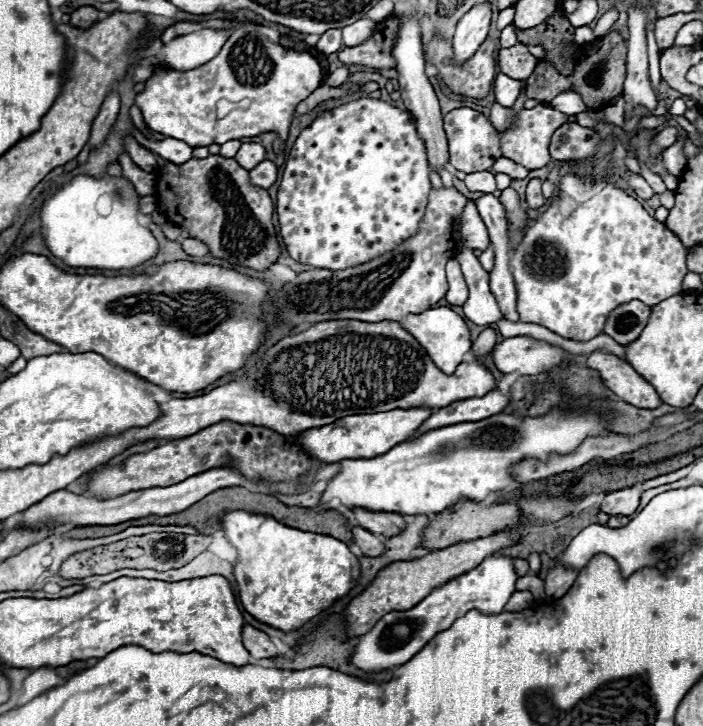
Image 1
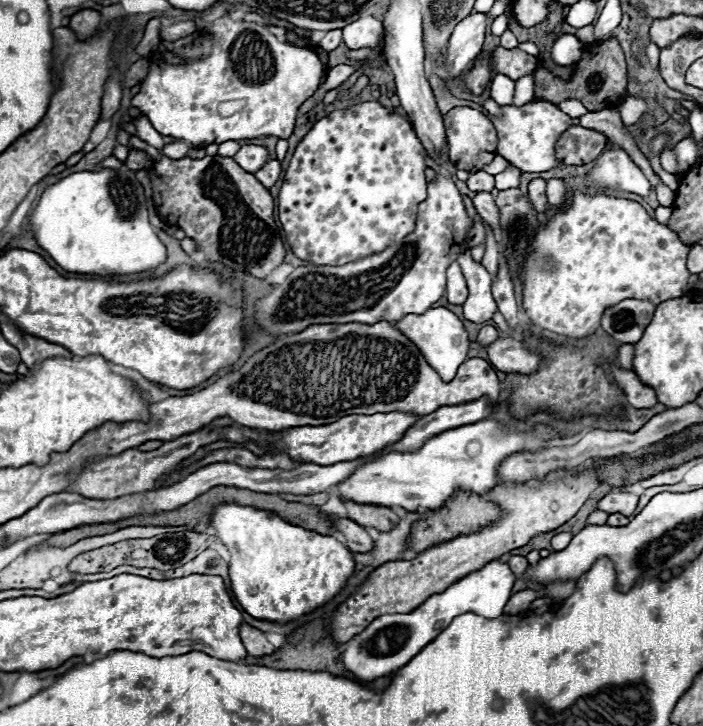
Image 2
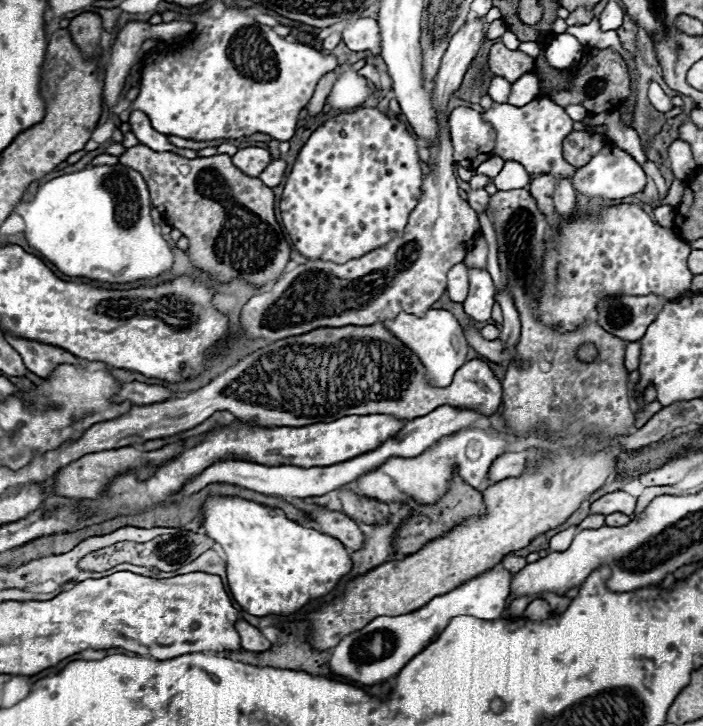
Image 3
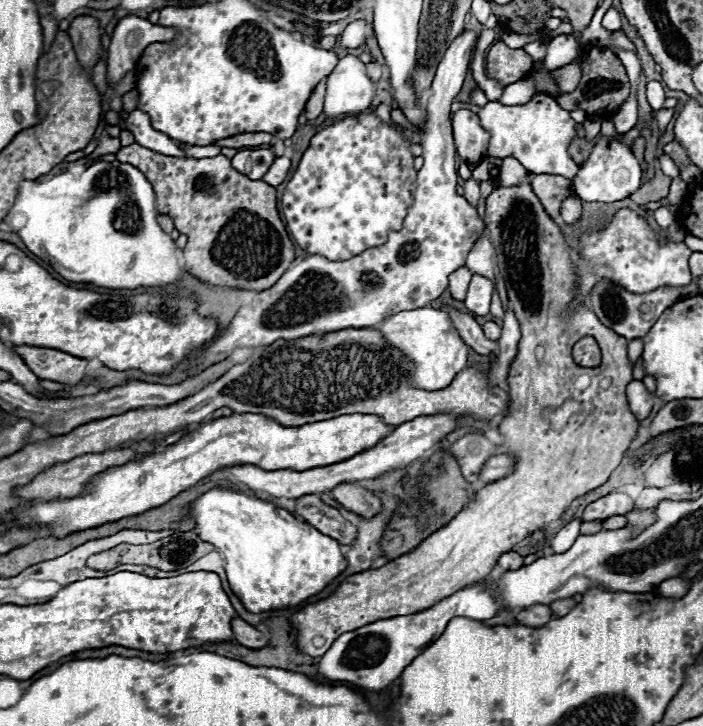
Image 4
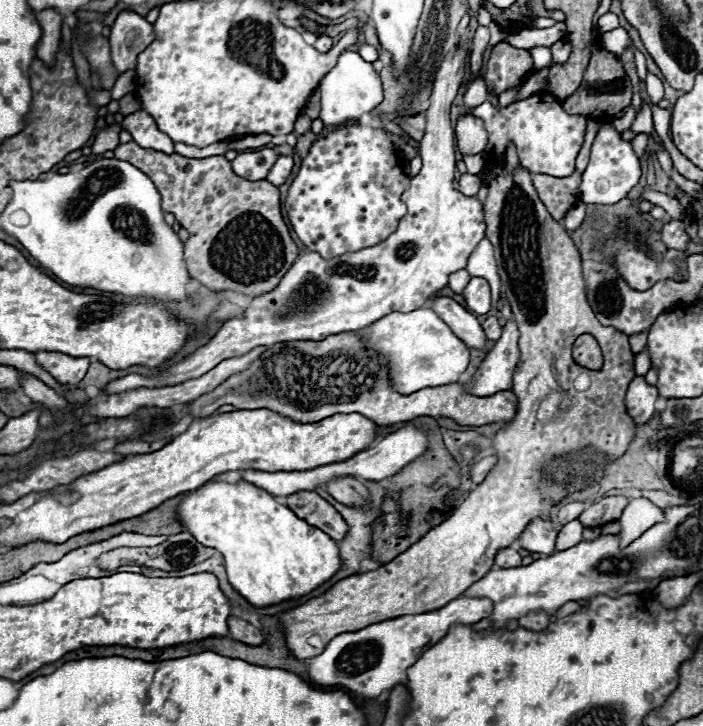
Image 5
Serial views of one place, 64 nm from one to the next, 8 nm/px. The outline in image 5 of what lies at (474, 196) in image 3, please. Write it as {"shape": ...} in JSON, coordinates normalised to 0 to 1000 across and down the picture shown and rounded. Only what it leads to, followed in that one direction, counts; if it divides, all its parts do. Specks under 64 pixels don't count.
{"shape":[[[654,240],[651,242],[651,253],[654,253],[654,264],[660,264],[660,267],[666,267],[666,270],[674,270],[674,267],[680,267],[680,259],[686,256],[686,248],[677,242],[677,240]]]}

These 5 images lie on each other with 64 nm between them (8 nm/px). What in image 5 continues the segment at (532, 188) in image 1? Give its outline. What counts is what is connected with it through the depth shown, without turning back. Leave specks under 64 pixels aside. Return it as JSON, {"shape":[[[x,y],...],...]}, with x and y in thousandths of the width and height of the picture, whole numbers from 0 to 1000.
{"shape":[[[817,237],[805,245],[788,245],[777,240],[760,240],[760,259],[765,262],[768,275],[777,281],[780,292],[799,303],[802,295],[825,275],[825,237]]]}

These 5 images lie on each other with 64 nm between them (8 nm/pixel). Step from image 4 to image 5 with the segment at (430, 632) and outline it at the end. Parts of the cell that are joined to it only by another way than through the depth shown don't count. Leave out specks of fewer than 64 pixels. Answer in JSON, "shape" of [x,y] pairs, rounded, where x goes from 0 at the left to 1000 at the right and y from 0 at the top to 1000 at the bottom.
{"shape":[[[660,824],[637,829],[632,837],[603,843],[603,846],[580,846],[560,854],[546,854],[529,862],[521,862],[509,871],[481,873],[467,884],[458,901],[438,909],[438,934],[452,945],[486,945],[501,959],[512,964],[538,961],[543,953],[563,948],[566,942],[580,942],[578,923],[620,884],[626,884],[643,860],[677,860],[686,851],[694,851],[700,843],[700,829],[688,824]]]}

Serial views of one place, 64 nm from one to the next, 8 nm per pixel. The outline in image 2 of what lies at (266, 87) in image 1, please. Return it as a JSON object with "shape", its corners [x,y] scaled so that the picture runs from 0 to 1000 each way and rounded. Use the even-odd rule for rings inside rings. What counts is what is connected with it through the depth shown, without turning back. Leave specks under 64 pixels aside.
{"shape":[[[327,22],[290,33],[287,47],[296,47],[296,52],[302,55],[299,74],[265,88],[242,88],[228,80],[216,83],[211,105],[199,116],[199,127],[188,135],[188,146],[196,149],[230,187],[248,187],[270,198],[316,198],[321,193],[350,193],[367,187],[393,187],[410,193],[421,171],[424,149],[450,127],[455,107],[461,105],[464,88],[452,80],[452,74],[441,66],[398,58],[373,33],[330,28]],[[344,135],[350,143],[339,154],[327,160],[313,160],[310,146],[316,140]]]}

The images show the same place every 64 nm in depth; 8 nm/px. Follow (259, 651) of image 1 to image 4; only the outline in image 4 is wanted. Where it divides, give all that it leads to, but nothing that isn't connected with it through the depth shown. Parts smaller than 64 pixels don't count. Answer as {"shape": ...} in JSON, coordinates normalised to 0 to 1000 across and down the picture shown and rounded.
{"shape":[[[339,848],[330,854],[330,871],[333,871],[336,884],[350,893],[376,893],[381,887],[381,879],[370,868],[364,868],[361,862],[356,862]]]}

